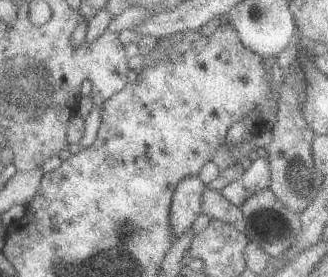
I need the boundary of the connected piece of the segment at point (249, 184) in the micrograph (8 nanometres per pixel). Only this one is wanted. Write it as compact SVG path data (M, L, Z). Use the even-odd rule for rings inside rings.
M251 157L250 165L243 170L239 178L218 190L218 193L232 205L240 207L241 203L255 194L258 190L270 187L269 159L264 157Z

